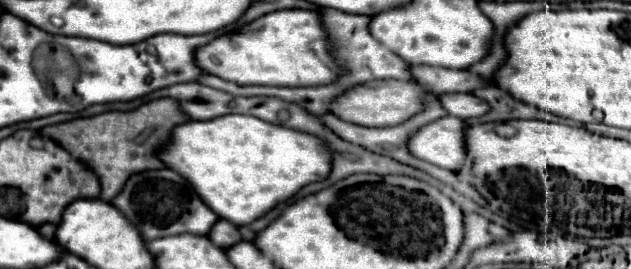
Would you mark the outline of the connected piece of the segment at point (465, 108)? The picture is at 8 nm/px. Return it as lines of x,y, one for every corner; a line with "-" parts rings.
440,94
438,102
450,116
478,118
488,112
488,104
474,94

